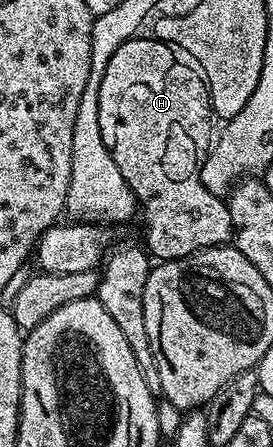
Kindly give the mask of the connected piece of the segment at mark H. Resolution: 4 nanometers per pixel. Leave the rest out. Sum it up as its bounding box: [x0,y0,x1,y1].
[99,35,233,262]

